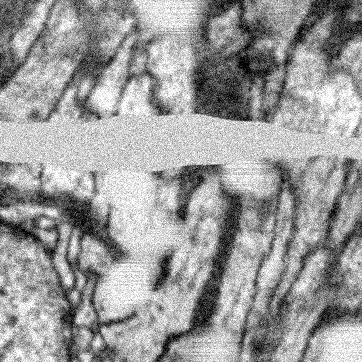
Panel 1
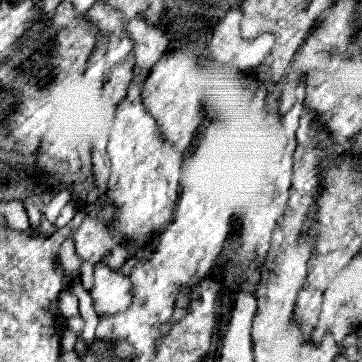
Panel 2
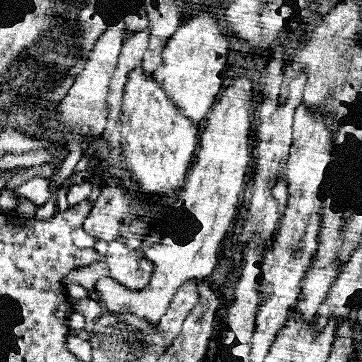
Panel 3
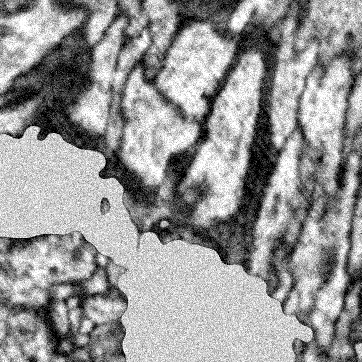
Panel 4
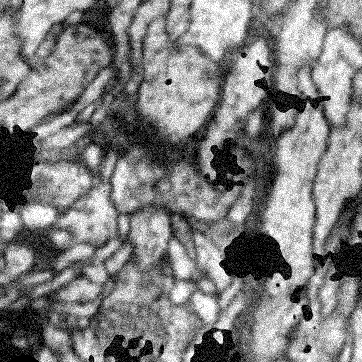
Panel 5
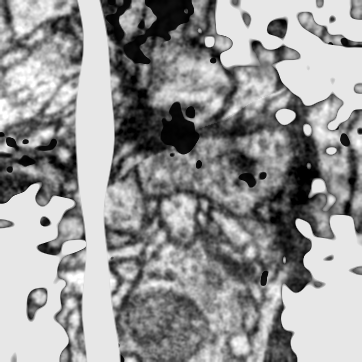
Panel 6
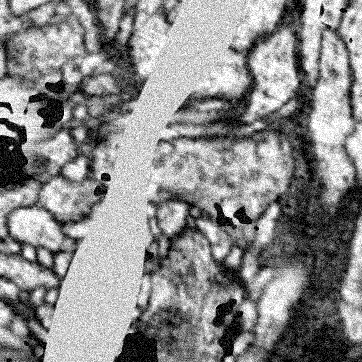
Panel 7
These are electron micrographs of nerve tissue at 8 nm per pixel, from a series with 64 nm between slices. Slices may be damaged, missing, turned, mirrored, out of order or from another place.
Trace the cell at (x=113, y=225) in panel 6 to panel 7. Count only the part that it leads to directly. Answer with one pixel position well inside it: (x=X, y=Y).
(x=70, y=201)

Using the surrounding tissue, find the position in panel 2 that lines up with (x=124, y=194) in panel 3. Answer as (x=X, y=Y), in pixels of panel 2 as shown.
(x=116, y=209)

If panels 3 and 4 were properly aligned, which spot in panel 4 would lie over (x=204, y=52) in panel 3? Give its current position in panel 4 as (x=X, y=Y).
(x=198, y=68)

